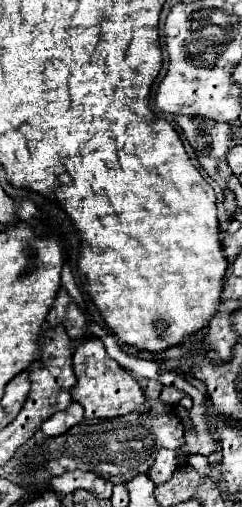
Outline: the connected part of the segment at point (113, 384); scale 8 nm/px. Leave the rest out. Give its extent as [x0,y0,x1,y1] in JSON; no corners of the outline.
[71,338,149,418]

